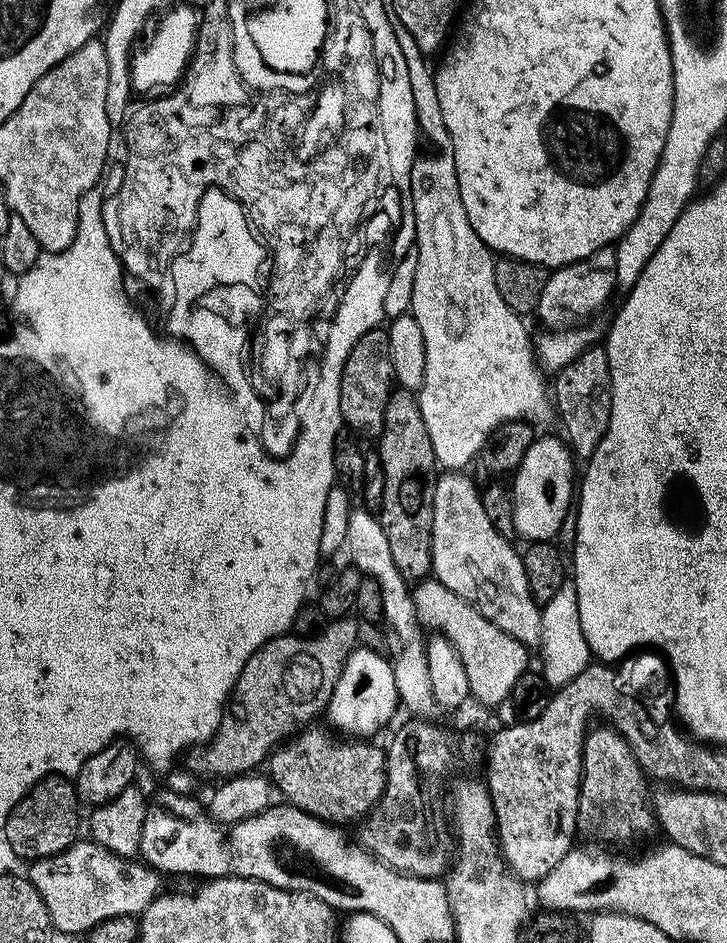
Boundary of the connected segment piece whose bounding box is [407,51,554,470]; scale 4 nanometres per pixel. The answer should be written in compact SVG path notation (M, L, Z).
M407 52L407 60L411 61L412 93L414 94L414 110L416 111L416 126L422 137L422 151L412 162L412 173L410 174L410 190L414 202L414 222L416 223L416 243L414 251L418 254L418 270L414 270L414 298L410 309L411 316L422 328L422 342L426 342L426 374L422 386L418 390L418 399L421 408L422 420L426 424L426 431L433 443L434 454L437 465L448 470L464 470L479 457L484 445L492 438L493 432L508 424L511 420L523 420L533 426L548 424L554 420L554 404L550 399L549 389L544 389L545 377L537 365L537 357L534 351L534 340L528 337L528 328L523 324L521 313L510 310L506 302L502 302L502 294L498 294L498 286L494 286L494 266L496 260L492 249L486 247L482 238L474 230L470 218L466 214L466 206L462 206L462 194L458 186L458 170L454 166L454 146L450 142L450 130L446 130L446 121L442 119L442 105L438 102L438 90L436 89L436 78L433 69L428 69L428 60L424 56L416 57L416 52Z

